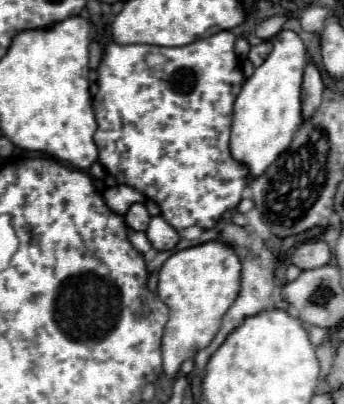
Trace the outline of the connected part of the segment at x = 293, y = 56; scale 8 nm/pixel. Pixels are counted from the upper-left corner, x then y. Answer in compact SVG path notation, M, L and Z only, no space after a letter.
M279 31L273 51L261 67L245 81L233 113L231 157L249 169L249 177L261 177L267 167L291 145L293 133L301 127L301 81L307 65L305 45L293 31Z

